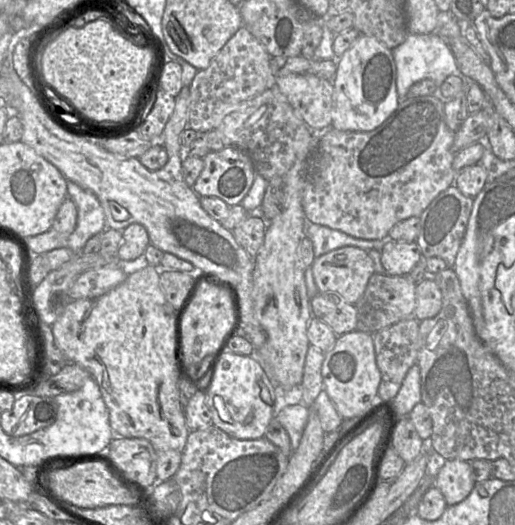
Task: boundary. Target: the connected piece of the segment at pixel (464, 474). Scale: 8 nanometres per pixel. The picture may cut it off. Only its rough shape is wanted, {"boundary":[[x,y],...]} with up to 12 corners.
{"boundary":[[446,460],[434,485],[447,505],[463,501],[476,484],[467,461]]}

